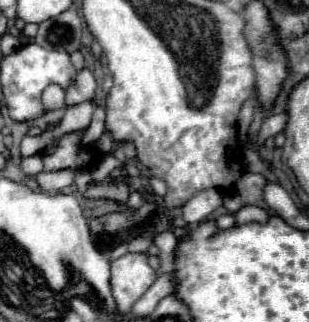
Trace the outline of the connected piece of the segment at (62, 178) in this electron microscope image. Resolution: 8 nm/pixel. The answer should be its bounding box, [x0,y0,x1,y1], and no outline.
[36,170,74,192]

